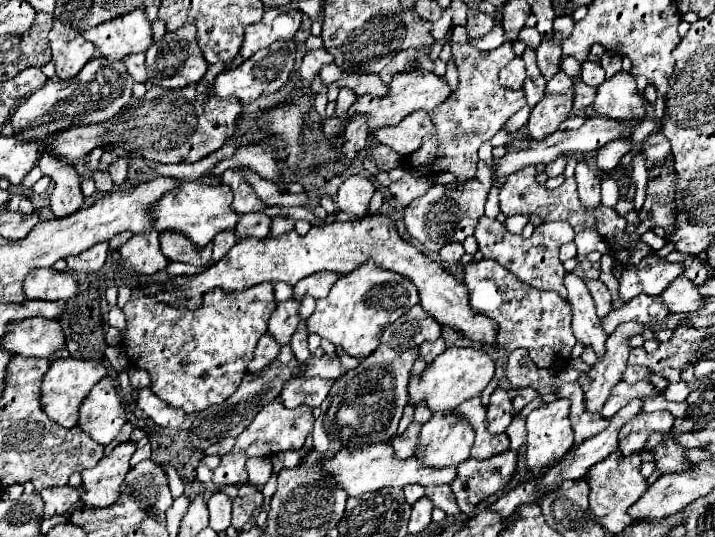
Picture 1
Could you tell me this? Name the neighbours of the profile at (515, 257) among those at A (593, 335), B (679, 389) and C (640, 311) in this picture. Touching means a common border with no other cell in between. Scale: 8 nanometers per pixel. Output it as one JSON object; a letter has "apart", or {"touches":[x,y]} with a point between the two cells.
{"A":{"touches":[563,285]},"B":"apart","C":"apart"}

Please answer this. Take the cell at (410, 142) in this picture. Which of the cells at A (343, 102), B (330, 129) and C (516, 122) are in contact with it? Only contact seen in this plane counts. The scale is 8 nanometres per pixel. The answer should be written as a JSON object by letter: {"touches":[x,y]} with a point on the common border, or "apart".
{"A":"apart","B":{"touches":[400,120]},"C":"apart"}

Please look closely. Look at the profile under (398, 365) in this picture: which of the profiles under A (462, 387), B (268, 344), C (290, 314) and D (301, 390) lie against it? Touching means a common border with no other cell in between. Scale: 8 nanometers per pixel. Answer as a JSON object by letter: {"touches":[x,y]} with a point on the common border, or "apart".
{"A":{"touches":[407,390]},"B":"apart","C":"apart","D":{"touches":[326,394]}}

